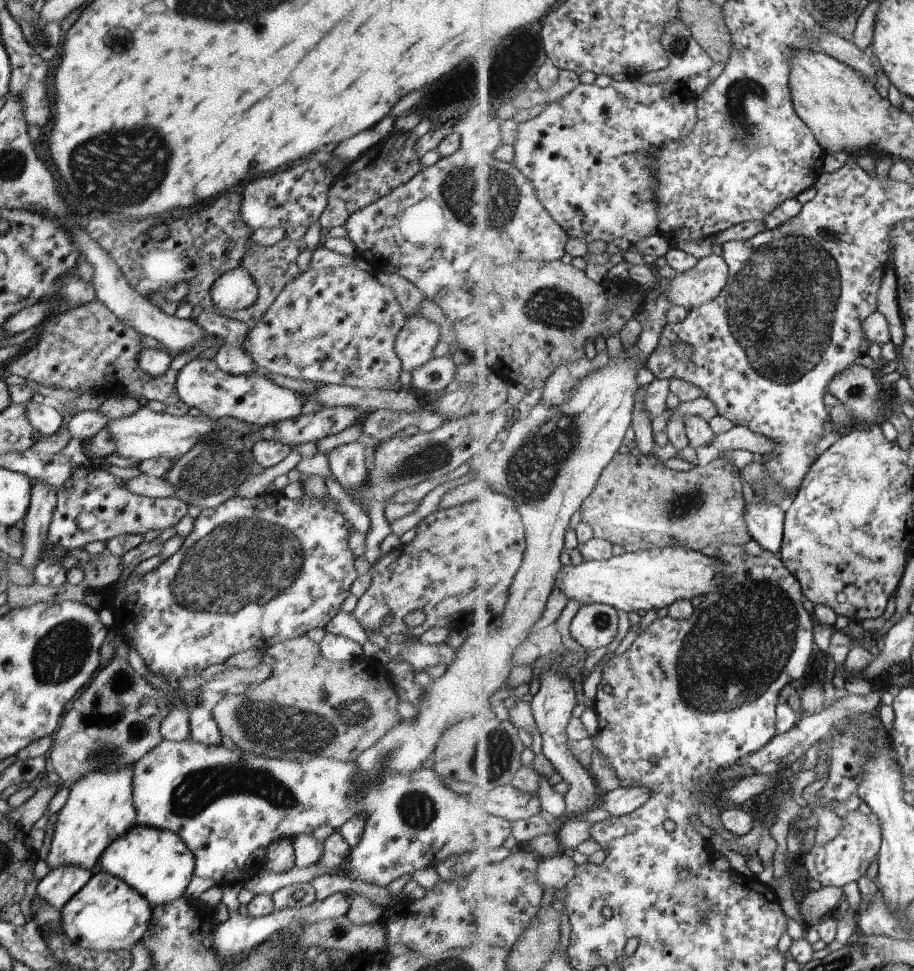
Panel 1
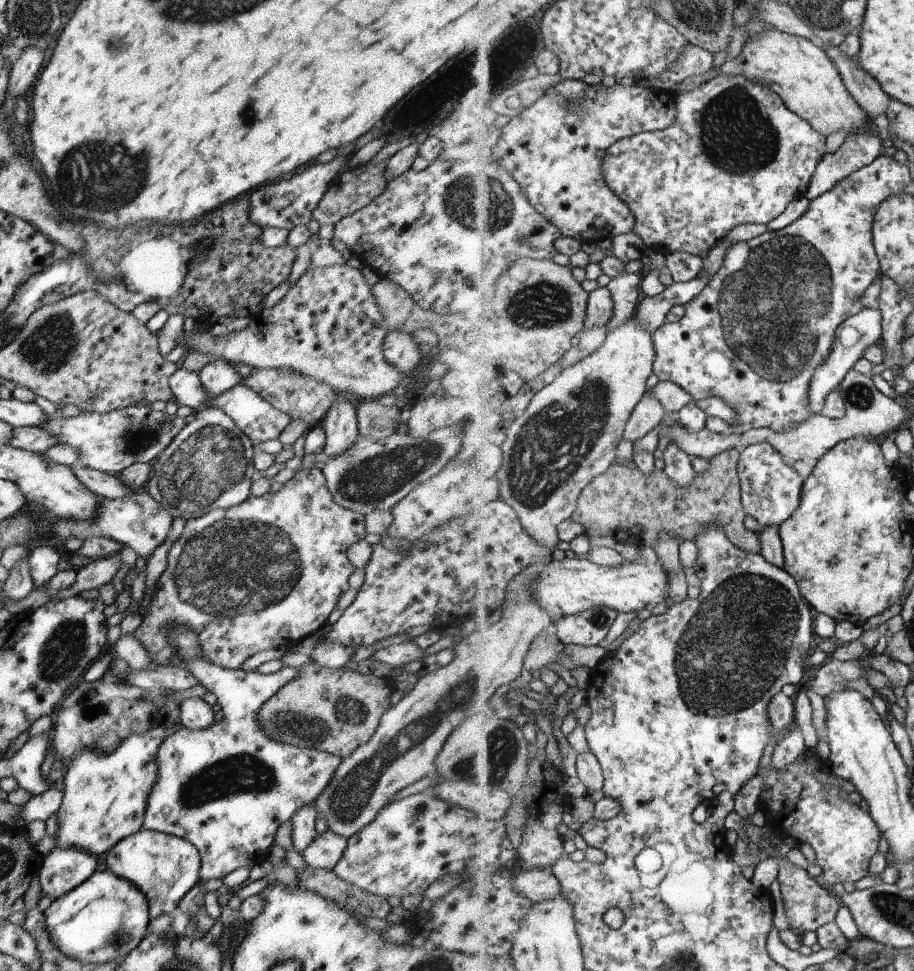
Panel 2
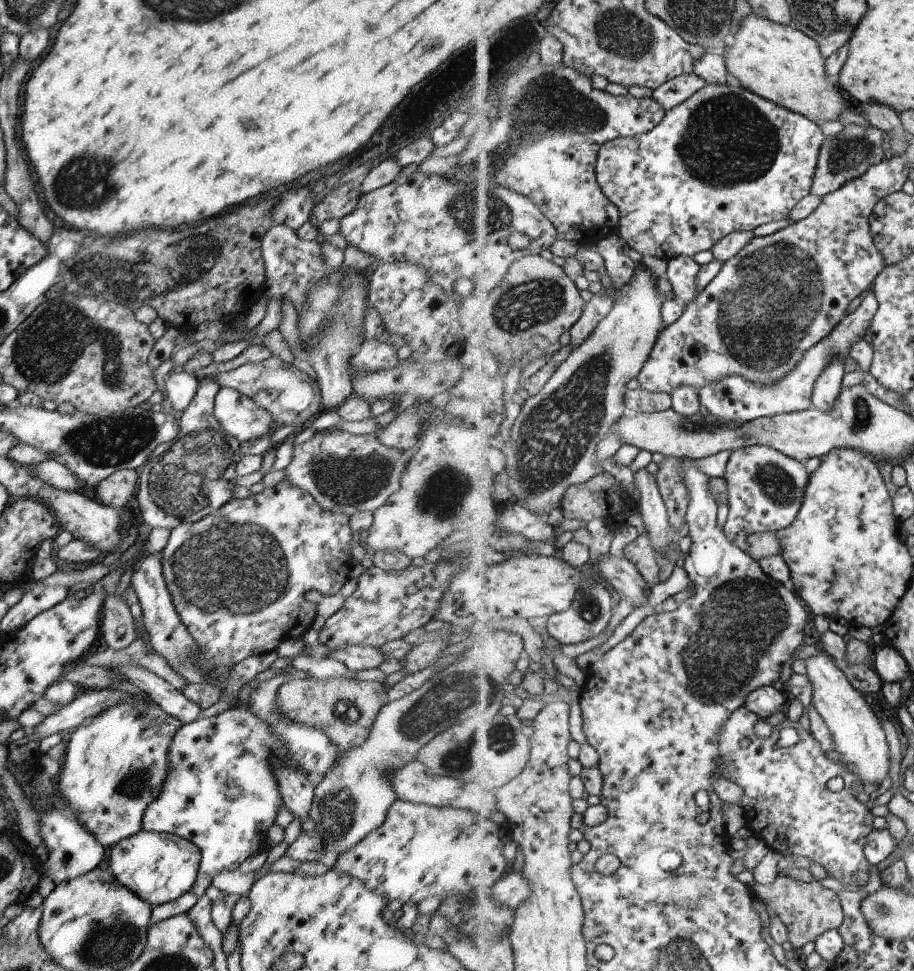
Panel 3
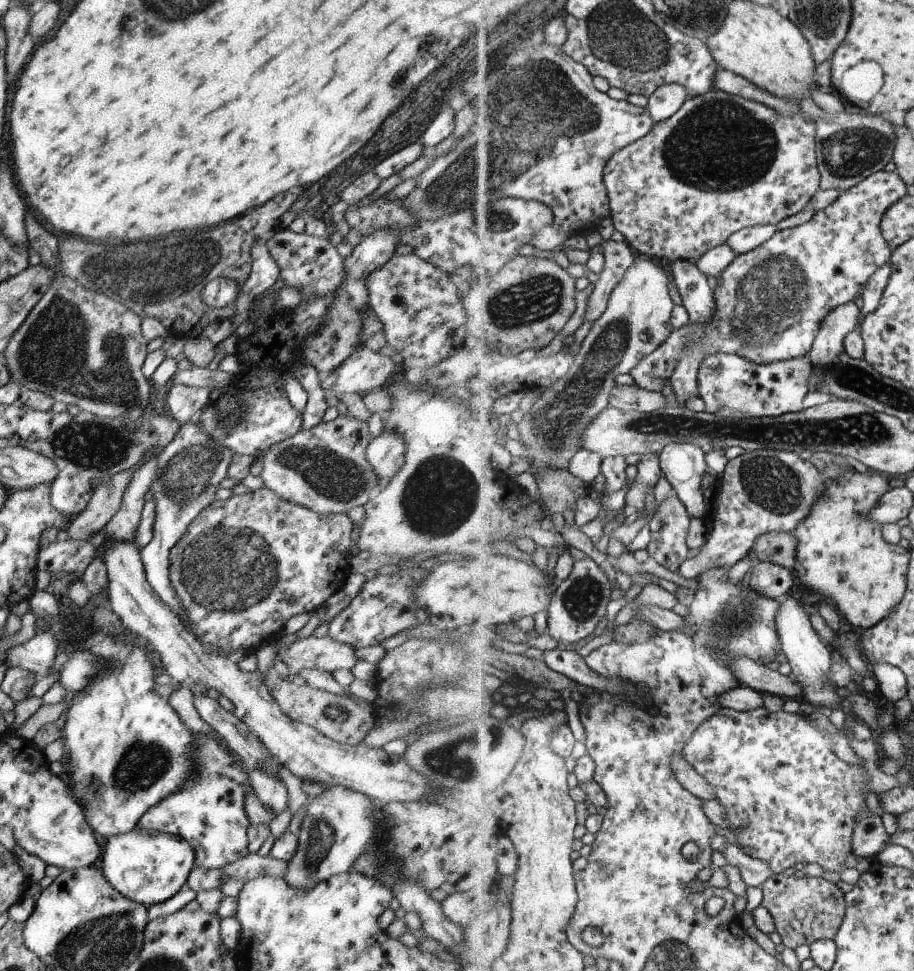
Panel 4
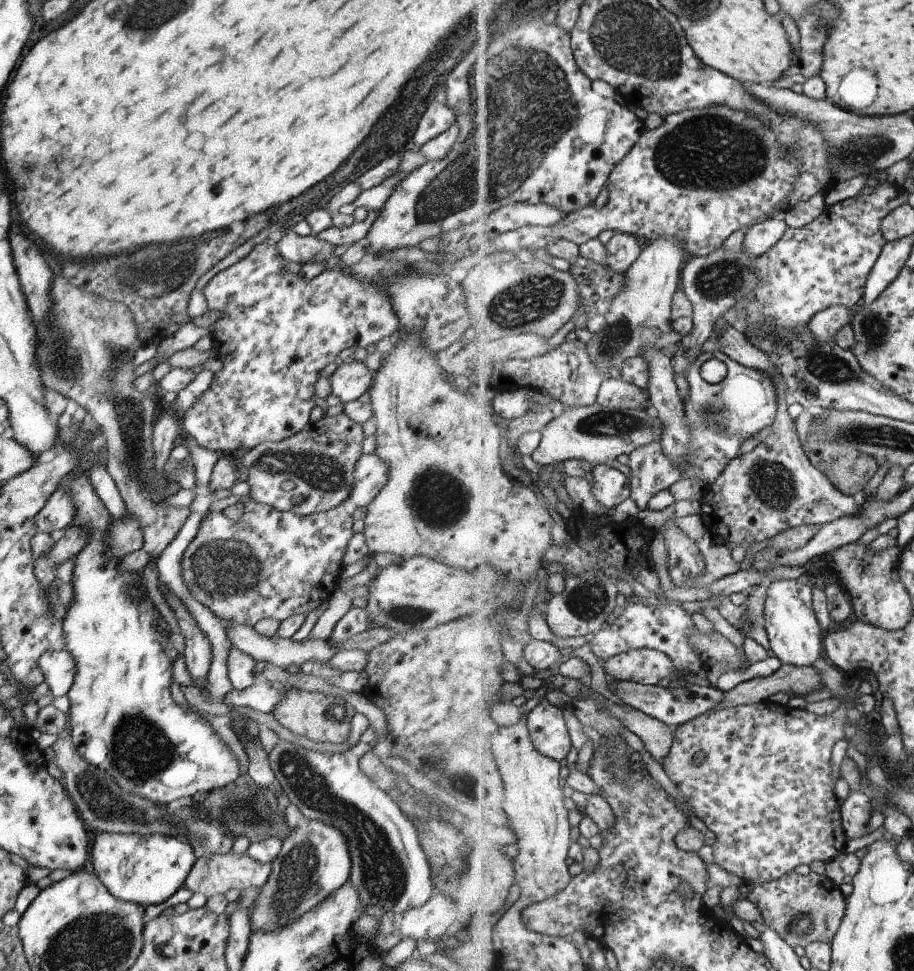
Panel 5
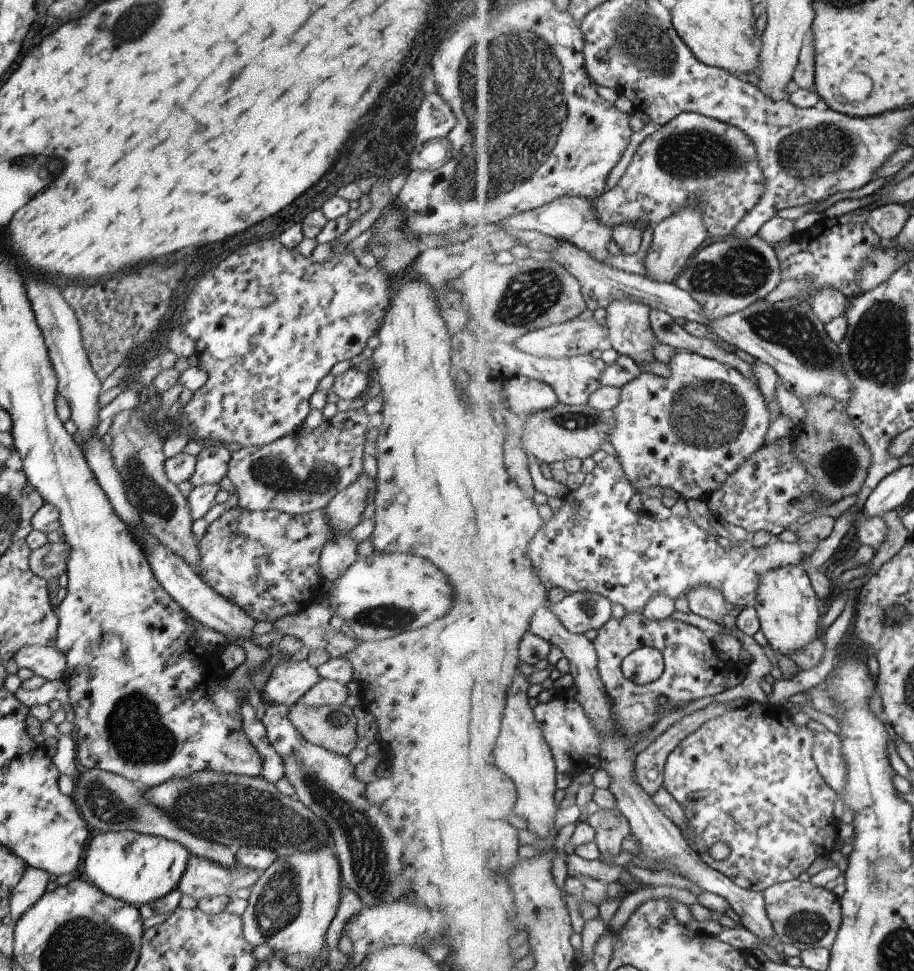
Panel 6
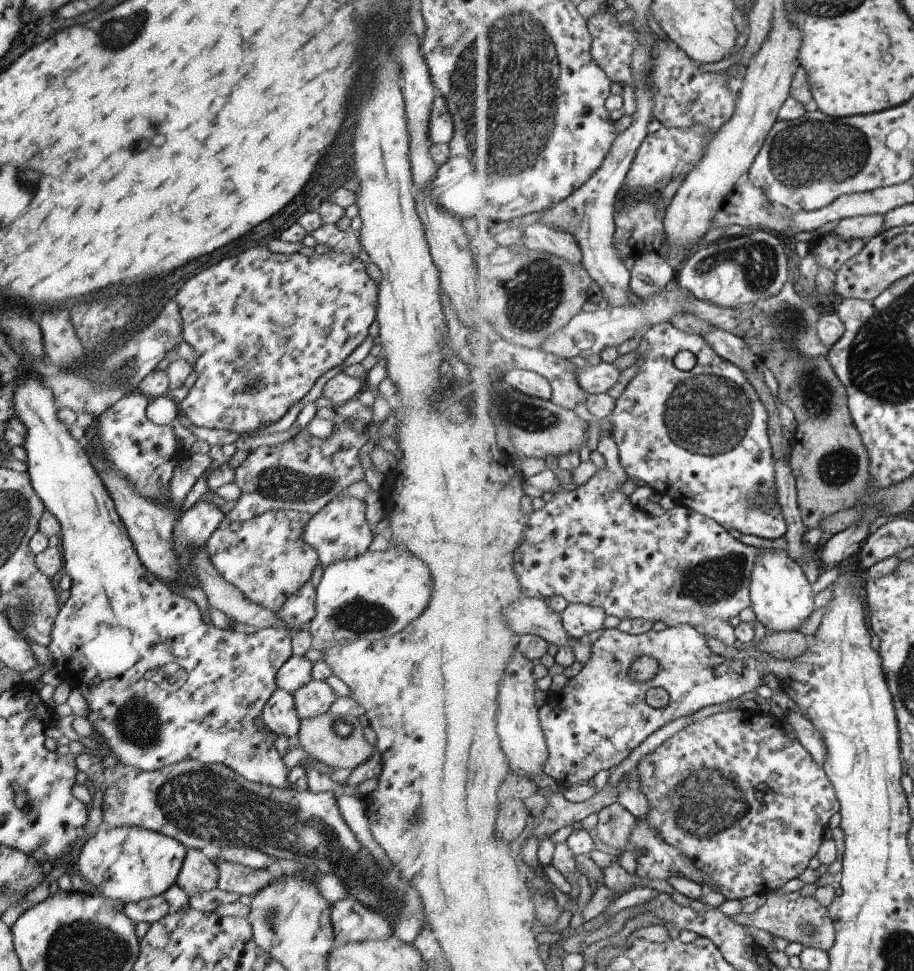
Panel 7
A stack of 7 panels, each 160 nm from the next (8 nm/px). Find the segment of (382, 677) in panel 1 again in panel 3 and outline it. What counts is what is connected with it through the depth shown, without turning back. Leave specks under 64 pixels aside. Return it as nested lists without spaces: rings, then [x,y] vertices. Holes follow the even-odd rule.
[[[345,677],[293,679],[281,684],[275,695],[281,716],[291,723],[321,729],[343,752],[357,748],[365,740],[377,711],[387,701],[386,688],[380,682]]]

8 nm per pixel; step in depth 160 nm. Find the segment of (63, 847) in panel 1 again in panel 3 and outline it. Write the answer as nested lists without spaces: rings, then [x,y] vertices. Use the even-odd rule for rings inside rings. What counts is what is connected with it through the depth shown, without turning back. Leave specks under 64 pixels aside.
[[[143,700],[115,704],[70,735],[54,778],[55,792],[103,848],[142,830],[146,805],[157,798],[168,771],[170,740],[181,725],[154,703]]]

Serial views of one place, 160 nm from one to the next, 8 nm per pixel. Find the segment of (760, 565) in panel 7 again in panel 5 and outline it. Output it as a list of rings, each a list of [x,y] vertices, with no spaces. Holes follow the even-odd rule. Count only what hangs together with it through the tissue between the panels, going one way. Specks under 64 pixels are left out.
[[[802,578],[777,580],[768,583],[768,597],[762,624],[767,632],[770,648],[782,664],[811,666],[825,657],[824,637],[814,609],[814,589]]]

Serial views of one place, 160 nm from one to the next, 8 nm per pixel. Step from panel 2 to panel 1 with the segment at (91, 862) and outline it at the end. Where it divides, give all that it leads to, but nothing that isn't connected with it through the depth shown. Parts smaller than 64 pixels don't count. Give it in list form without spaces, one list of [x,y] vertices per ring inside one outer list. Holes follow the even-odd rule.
[[[63,864],[49,872],[39,880],[36,888],[38,898],[59,911],[63,904],[85,886],[91,878],[91,872],[79,866]]]

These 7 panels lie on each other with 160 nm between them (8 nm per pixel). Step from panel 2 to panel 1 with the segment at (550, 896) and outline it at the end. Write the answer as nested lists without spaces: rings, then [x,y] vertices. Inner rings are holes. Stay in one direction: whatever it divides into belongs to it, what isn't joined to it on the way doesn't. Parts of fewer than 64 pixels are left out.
[[[565,851],[541,860],[540,868],[537,870],[537,880],[545,891],[553,889],[555,892],[560,888],[567,888],[577,878],[577,874],[579,872],[575,860],[569,851]]]

